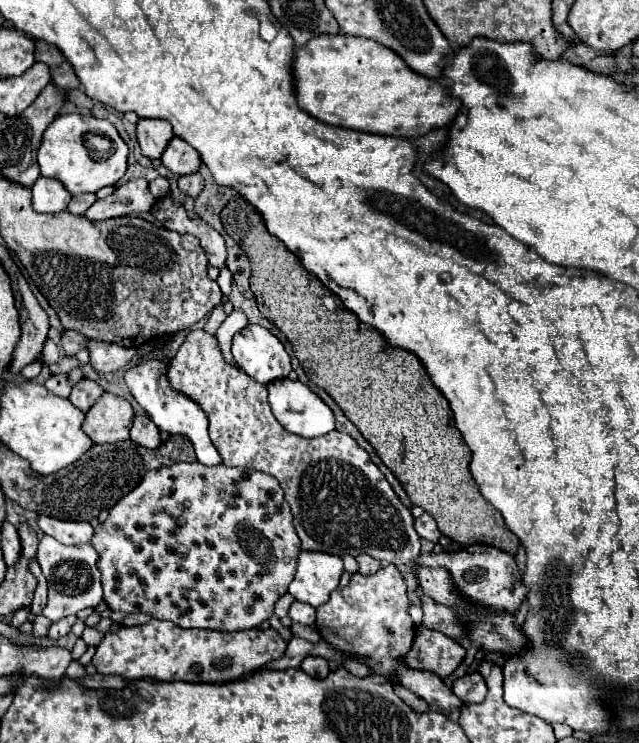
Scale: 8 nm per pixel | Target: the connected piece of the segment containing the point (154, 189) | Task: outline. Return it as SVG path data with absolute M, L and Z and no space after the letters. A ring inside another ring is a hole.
M156 177L154 181L150 181L150 193L158 199L158 197L166 197L168 193L170 193L170 185L168 185L168 181L164 179L164 177Z

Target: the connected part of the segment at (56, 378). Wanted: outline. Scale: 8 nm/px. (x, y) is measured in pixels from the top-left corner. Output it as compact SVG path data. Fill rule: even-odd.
M56 373L45 382L44 386L53 394L67 398L72 388L69 383L68 373Z

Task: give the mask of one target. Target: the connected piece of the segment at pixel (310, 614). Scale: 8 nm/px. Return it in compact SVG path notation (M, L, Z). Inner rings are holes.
M294 601L292 607L290 607L290 613L292 621L298 621L298 623L304 623L304 625L312 625L314 623L314 617L316 617L316 609L302 603L302 601Z

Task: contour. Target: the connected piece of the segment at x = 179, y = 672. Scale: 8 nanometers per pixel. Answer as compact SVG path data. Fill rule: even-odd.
M148 621L144 625L122 627L106 633L92 659L100 675L120 675L126 679L156 681L202 681L226 683L244 673L260 669L264 663L284 655L288 641L274 629L248 629L222 633L210 629L182 629L172 621Z

